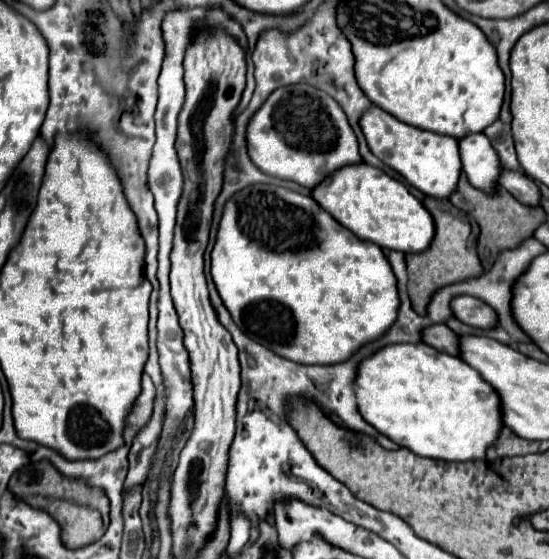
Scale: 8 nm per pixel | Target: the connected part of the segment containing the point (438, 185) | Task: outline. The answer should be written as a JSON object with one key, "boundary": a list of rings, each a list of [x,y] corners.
{"boundary":[[[377,106],[365,112],[365,116],[361,118],[361,128],[371,152],[383,164],[399,172],[419,192],[431,198],[449,198],[455,192],[459,174],[461,174],[461,156],[459,156],[459,144],[455,138],[403,124],[397,118],[393,118],[389,112]]]}

